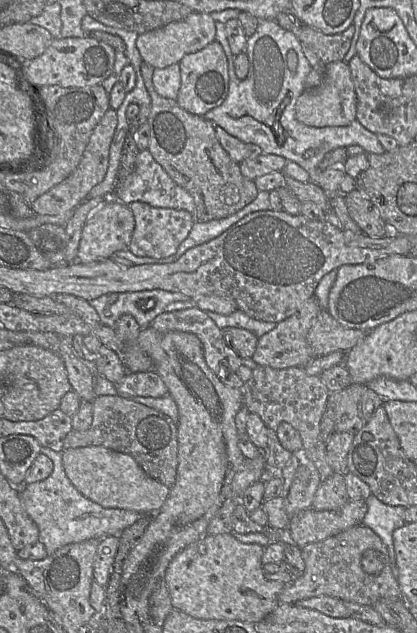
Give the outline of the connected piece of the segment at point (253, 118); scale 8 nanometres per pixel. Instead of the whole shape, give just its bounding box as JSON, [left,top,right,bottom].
[204,20,385,184]

